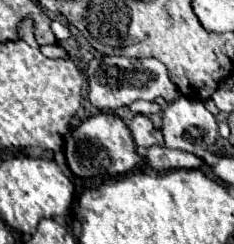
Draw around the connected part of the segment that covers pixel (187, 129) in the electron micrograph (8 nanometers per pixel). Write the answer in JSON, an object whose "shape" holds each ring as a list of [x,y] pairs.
{"shape":[[[182,95],[164,111],[162,135],[166,147],[198,155],[218,139],[216,117],[204,107],[202,101]]]}

